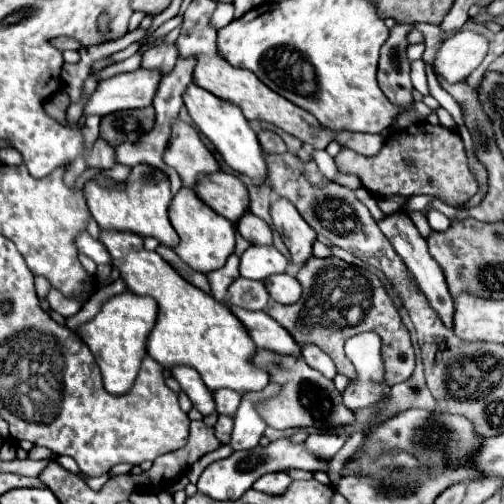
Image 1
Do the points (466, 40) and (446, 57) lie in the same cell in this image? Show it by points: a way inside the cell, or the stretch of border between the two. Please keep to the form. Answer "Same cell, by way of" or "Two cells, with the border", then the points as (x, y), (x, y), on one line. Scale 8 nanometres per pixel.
Same cell, by way of (459, 54)

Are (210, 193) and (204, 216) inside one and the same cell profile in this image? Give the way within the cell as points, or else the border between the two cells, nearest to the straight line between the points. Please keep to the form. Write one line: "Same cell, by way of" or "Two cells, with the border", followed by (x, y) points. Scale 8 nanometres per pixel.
Two cells, with the border (193, 188), (195, 195), (200, 197), (205, 205), (208, 205), (215, 213), (219, 213), (219, 215), (226, 217), (235, 224)

